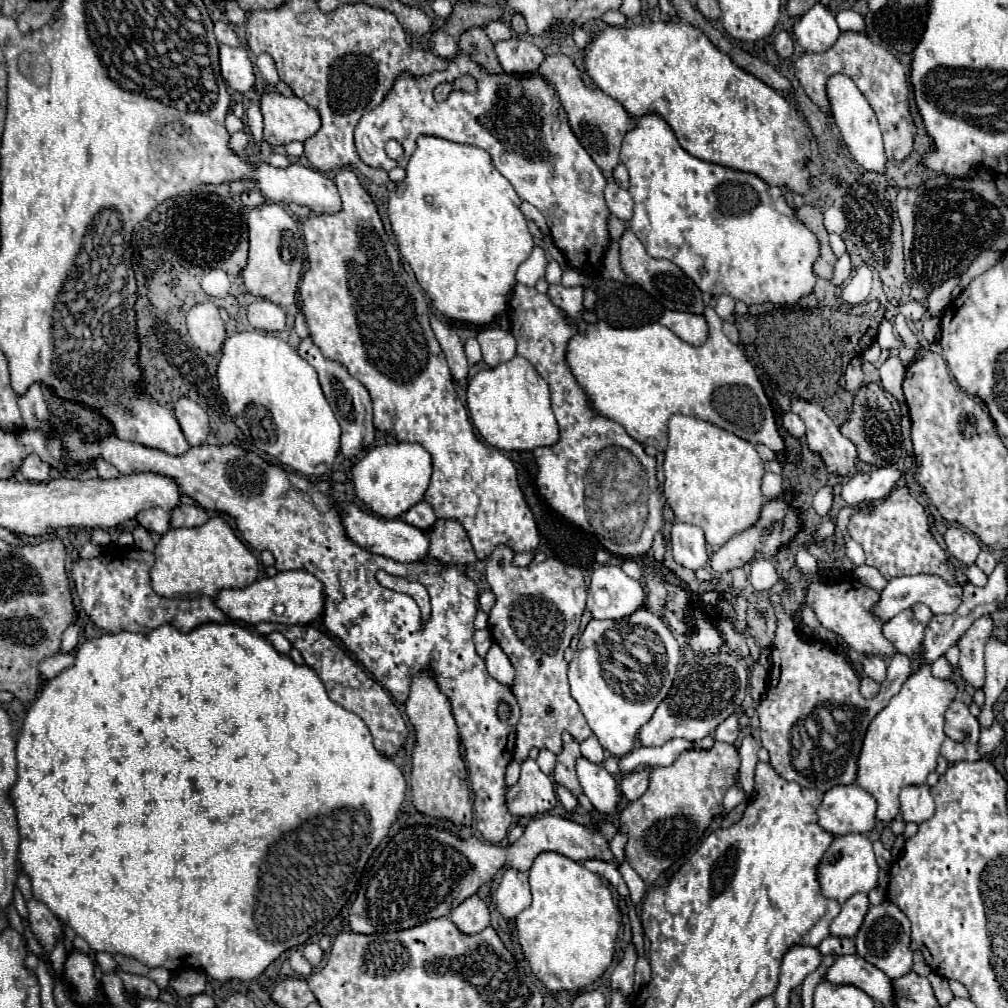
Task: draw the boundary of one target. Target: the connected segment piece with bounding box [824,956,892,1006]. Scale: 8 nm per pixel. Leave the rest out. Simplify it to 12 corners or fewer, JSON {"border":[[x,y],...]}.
{"border":[[838,956],[824,980],[892,1006],[890,978],[860,956]]}

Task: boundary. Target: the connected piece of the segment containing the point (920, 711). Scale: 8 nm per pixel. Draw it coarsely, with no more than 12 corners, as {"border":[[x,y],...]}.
{"border":[[922,666],[870,722],[856,784],[878,822],[936,768],[956,686]]}

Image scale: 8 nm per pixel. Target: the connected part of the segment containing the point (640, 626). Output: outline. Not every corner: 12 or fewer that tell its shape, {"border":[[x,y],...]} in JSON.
{"border":[[644,608],[590,620],[568,682],[610,756],[672,688],[680,646]]}

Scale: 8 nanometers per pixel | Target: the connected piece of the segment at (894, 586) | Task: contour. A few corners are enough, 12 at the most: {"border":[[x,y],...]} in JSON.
{"border":[[934,574],[892,578],[874,614],[890,620],[918,602],[950,614],[962,586]]}

